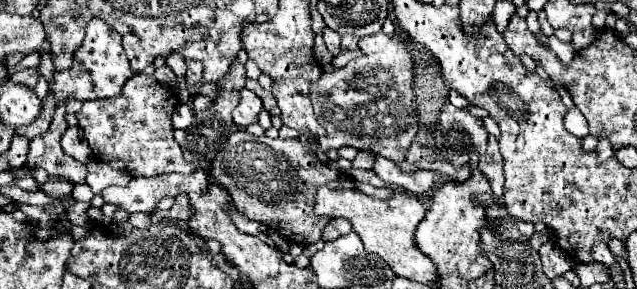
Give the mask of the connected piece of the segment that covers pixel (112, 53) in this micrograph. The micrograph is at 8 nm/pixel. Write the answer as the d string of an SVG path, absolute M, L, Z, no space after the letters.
M91 20L87 24L83 44L73 54L71 68L67 68L67 70L55 70L53 82L49 84L49 94L47 94L47 98L43 98L43 110L41 110L39 118L33 124L25 126L25 128L17 128L17 134L23 134L29 140L35 138L35 136L45 134L47 128L49 128L49 124L51 124L55 106L59 102L63 102L67 98L85 102L85 100L99 100L99 98L119 96L121 90L123 90L123 86L125 86L125 82L131 76L133 76L133 72L131 72L129 60L127 60L127 56L123 52L121 36L111 26L107 26L103 20Z

